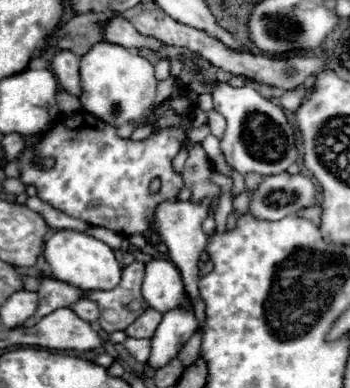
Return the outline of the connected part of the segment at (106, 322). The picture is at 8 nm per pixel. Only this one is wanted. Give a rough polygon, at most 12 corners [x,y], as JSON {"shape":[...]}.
{"shape":[[143,262],[123,268],[115,288],[87,294],[105,332],[125,330],[147,306]]}

